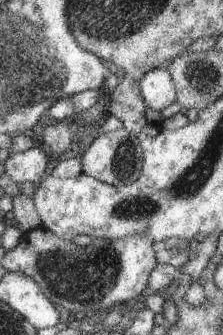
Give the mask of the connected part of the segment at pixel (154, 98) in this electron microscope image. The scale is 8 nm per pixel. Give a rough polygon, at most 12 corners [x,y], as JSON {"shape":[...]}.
{"shape":[[153,68],[140,81],[147,107],[163,111],[178,101],[168,69]]}

